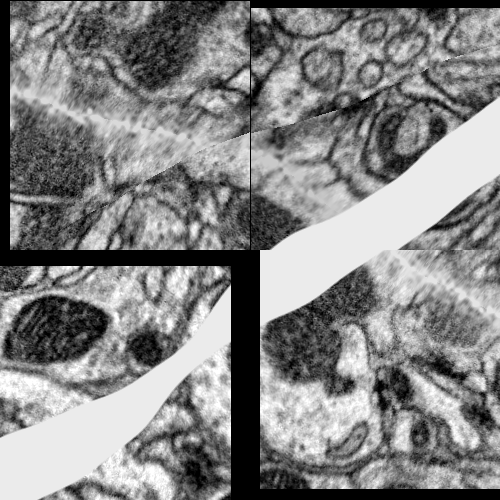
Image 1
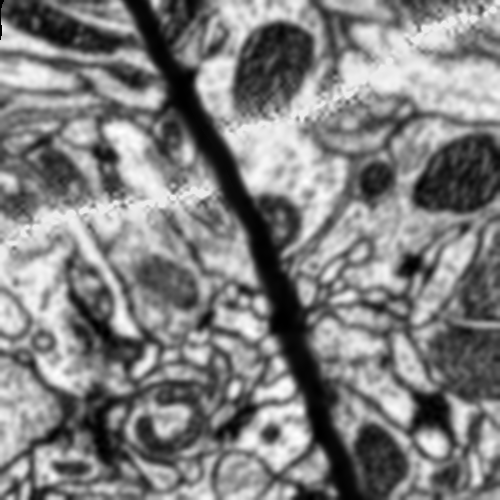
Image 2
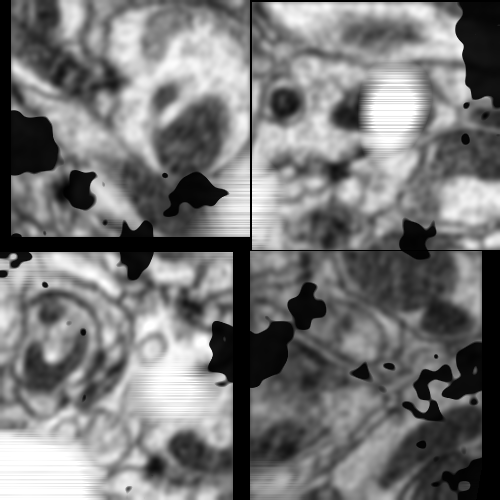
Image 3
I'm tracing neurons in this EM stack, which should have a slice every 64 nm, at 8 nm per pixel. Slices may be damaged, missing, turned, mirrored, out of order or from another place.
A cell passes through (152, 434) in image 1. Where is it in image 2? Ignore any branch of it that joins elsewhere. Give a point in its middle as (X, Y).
(365, 142)

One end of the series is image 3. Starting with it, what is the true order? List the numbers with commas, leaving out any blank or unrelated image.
3, 2, 1

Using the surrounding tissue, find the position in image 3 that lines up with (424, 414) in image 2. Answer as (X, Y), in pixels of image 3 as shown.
(344, 326)

